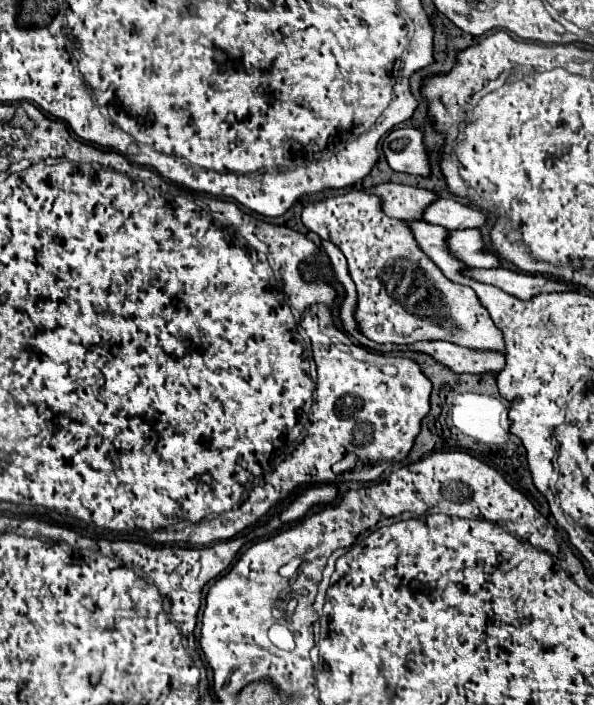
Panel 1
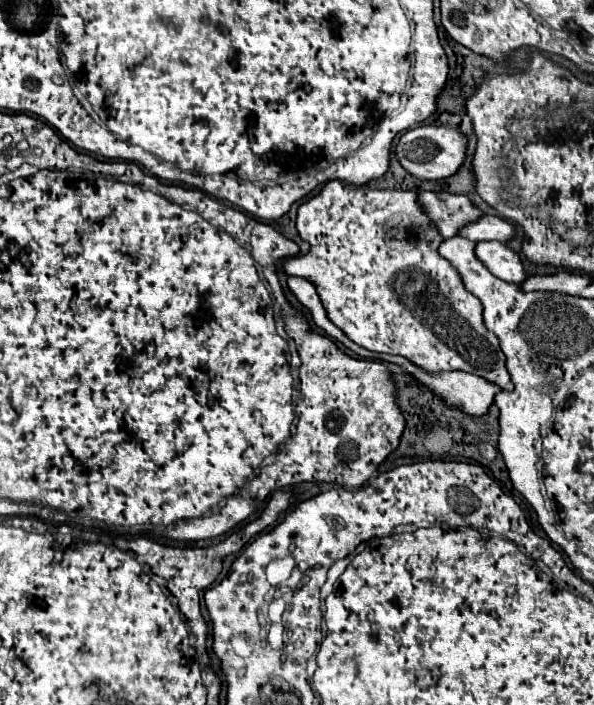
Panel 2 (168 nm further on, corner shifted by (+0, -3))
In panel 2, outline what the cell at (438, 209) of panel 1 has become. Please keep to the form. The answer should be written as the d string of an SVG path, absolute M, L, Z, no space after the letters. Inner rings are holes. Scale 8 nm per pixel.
M483 215L481 219L461 227L459 235L471 241L507 241L513 235L513 225L495 215Z

